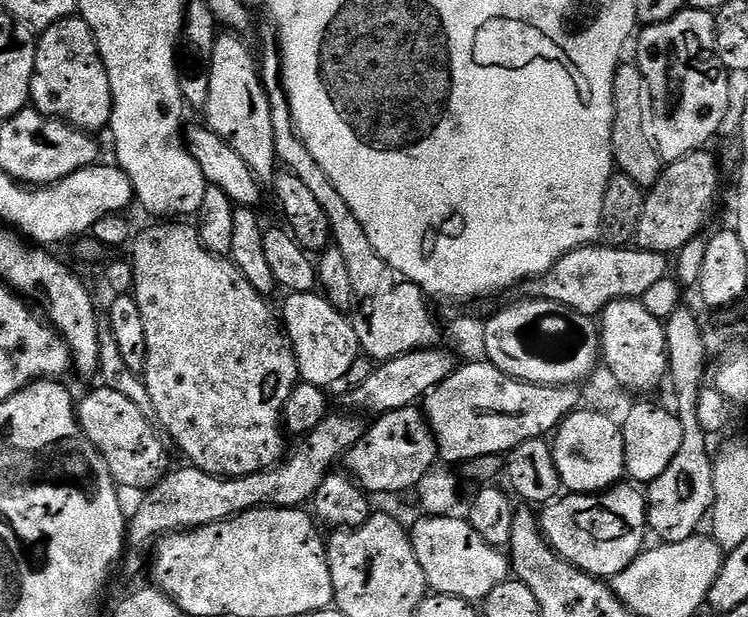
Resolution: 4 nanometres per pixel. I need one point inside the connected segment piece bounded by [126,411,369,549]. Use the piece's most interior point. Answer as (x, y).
(185, 499)

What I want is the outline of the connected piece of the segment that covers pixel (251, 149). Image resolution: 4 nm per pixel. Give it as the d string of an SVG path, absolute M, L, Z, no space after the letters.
M225 31L217 35L210 72L210 98L202 109L208 115L207 127L218 138L222 138L250 166L257 180L271 181L278 172L278 161L274 150L274 122L270 122L270 102L260 80L257 57L244 45L243 35Z

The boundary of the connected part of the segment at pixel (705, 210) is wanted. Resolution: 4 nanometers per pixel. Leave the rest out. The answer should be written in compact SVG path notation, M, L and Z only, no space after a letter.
M711 151L691 152L681 160L673 160L665 167L664 173L646 192L646 210L634 244L651 252L676 254L686 242L701 235L716 208L720 196L720 168L711 156Z

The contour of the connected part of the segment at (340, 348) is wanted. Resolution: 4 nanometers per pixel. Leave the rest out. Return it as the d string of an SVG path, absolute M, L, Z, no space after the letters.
M319 291L290 292L283 298L285 300L282 323L288 334L288 341L292 343L292 349L296 355L300 380L305 384L313 384L325 390L331 389L331 384L344 382L350 366L353 366L355 360L362 356L355 323L345 313L338 311Z

